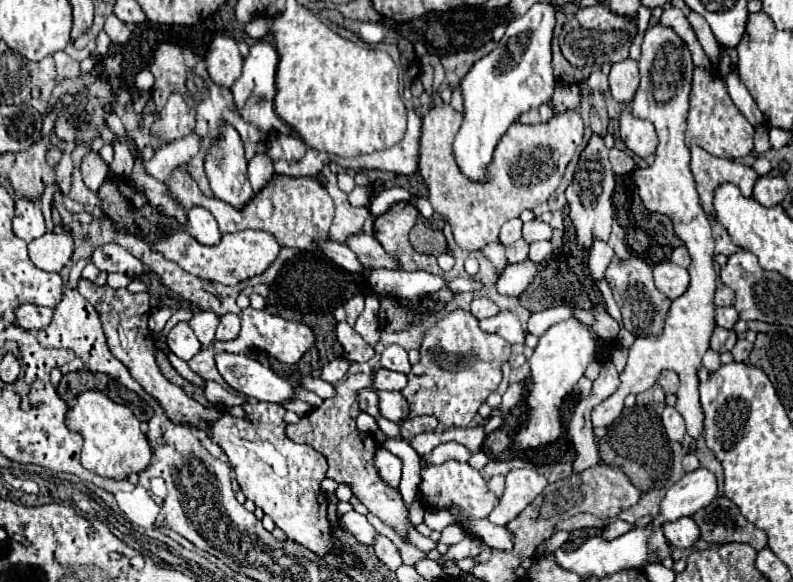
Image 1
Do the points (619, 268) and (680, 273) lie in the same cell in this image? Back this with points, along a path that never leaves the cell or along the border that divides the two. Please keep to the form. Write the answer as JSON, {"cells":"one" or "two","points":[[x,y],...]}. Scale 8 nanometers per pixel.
{"cells":"two","points":[[652,265],[654,282],[657,286],[657,289],[660,289],[661,293],[664,293],[670,300],[672,300]]}

